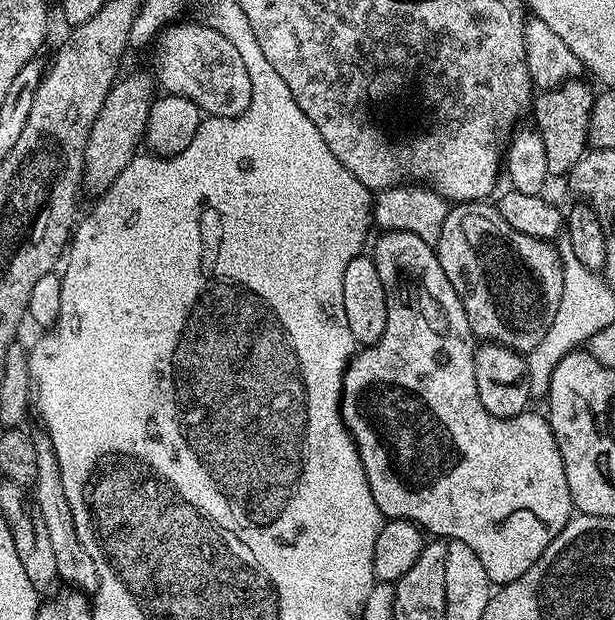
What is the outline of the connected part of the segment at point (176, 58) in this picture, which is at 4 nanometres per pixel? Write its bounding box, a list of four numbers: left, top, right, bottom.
[154,21,250,118]

